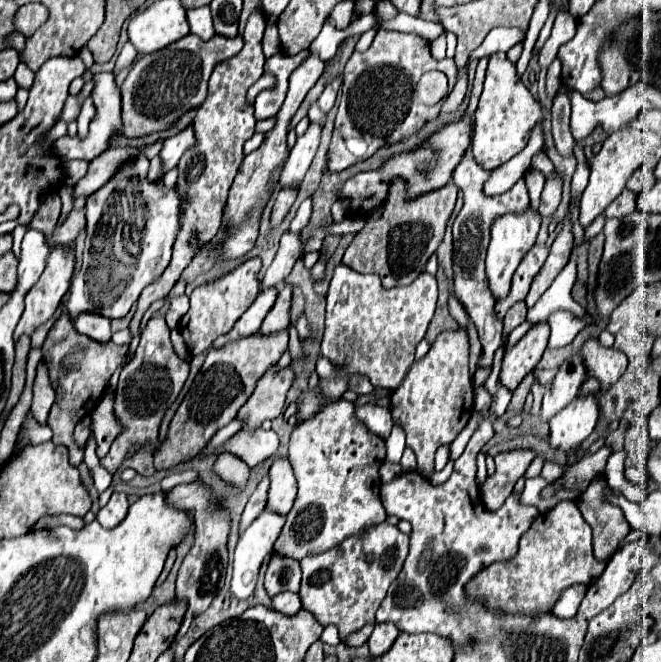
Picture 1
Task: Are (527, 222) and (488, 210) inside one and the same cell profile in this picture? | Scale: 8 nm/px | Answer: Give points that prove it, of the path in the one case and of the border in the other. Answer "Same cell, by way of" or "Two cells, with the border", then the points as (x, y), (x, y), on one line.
Two cells, with the border (487, 253), (491, 239), (492, 223), (498, 217), (507, 215), (509, 212), (521, 213), (531, 208)

